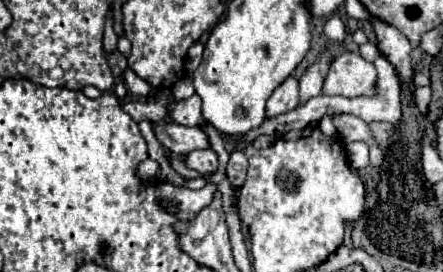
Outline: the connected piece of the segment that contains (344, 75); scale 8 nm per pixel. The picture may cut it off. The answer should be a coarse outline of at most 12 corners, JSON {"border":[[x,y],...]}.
{"border":[[355,52],[337,56],[323,94],[373,96],[377,70]]}

